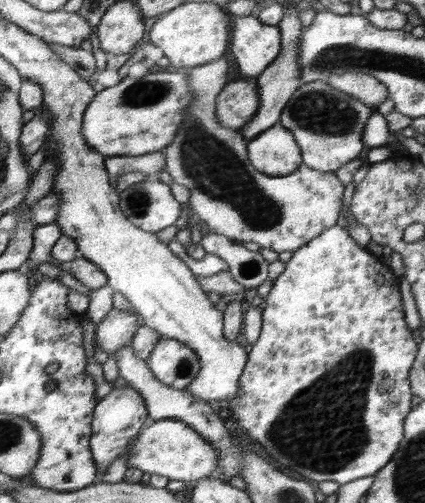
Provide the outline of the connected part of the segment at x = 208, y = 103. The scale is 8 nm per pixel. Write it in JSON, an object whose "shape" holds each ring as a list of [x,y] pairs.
{"shape":[[[224,57],[192,69],[189,90],[193,95],[193,103],[189,105],[181,129],[174,136],[172,144],[163,150],[166,170],[173,183],[184,185],[190,190],[188,205],[204,223],[206,231],[214,231],[239,243],[252,241],[276,253],[295,252],[336,225],[336,219],[342,211],[344,187],[336,175],[329,171],[310,169],[305,163],[296,172],[283,177],[262,173],[249,161],[247,139],[240,131],[223,126],[215,112],[217,95],[227,85],[228,69],[230,65]]]}

